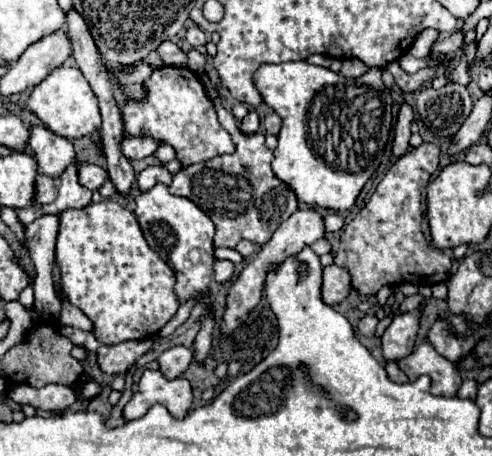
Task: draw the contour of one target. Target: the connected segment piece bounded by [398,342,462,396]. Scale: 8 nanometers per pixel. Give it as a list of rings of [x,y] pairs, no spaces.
[[[430,342],[418,344],[410,356],[398,362],[398,366],[408,376],[408,382],[416,382],[420,376],[428,376],[432,380],[430,392],[434,396],[456,396],[458,388],[462,386],[458,366],[440,356]]]

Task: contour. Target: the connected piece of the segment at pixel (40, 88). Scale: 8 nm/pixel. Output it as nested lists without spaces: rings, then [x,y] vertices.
[[[58,66],[38,86],[34,86],[26,102],[26,110],[36,114],[48,130],[70,140],[92,136],[100,128],[100,110],[96,96],[92,96],[92,88],[84,74],[74,66]]]

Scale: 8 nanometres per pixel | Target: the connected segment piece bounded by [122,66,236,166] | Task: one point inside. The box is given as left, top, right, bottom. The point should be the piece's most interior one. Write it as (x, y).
(175, 109)

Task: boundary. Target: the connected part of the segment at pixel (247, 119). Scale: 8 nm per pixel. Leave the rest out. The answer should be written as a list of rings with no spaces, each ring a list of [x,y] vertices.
[[[250,110],[250,112],[242,118],[240,130],[242,130],[246,136],[250,136],[250,134],[254,134],[254,132],[258,130],[258,126],[260,126],[260,118],[258,118],[258,114],[256,114],[254,110]]]

